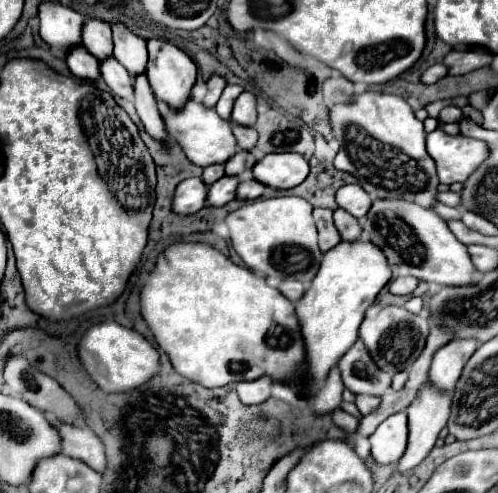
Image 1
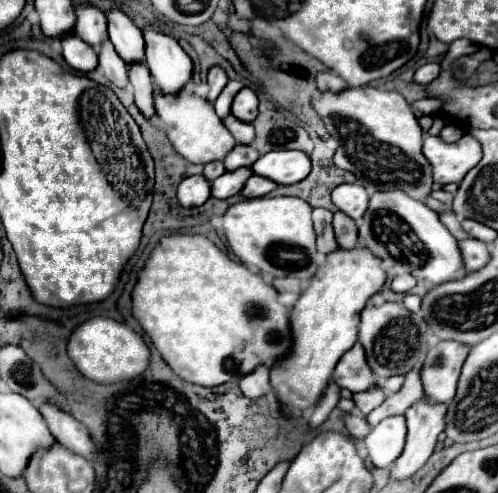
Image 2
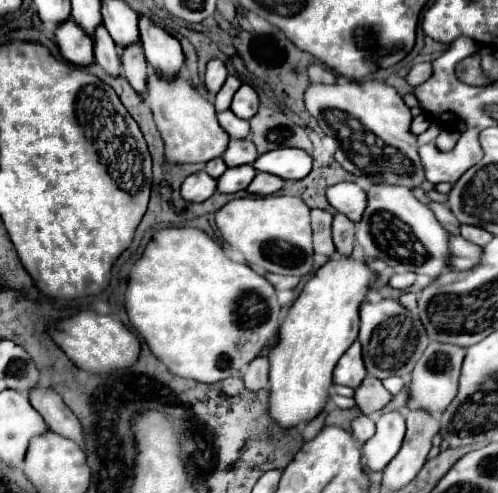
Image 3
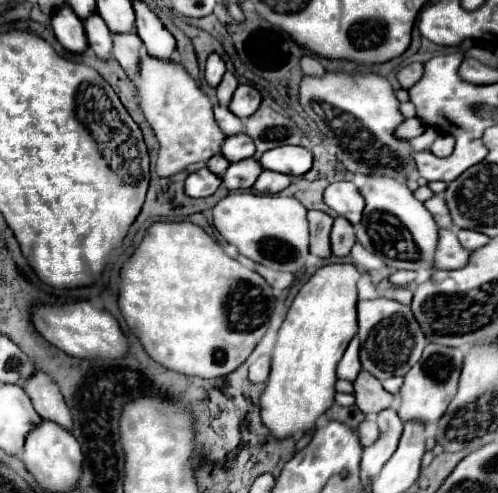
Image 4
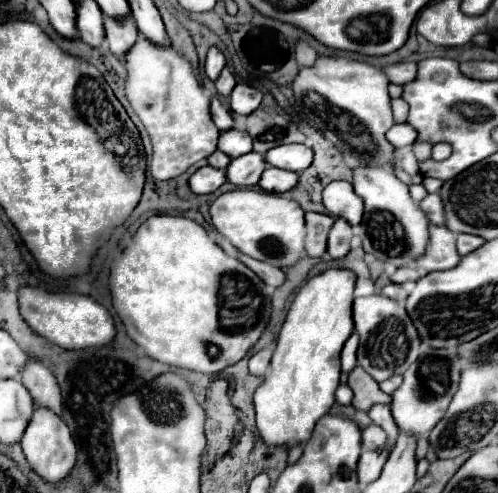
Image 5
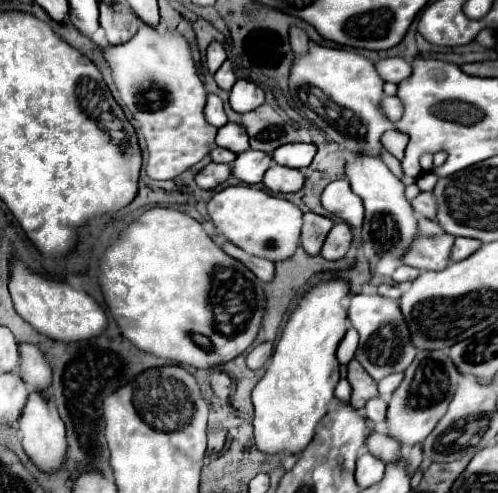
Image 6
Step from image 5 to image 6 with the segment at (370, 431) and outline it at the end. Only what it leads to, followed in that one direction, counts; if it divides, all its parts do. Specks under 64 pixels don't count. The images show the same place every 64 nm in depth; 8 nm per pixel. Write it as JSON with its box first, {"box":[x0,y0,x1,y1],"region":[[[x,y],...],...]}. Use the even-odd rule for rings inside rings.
{"box":[366,432,402,462],"region":[[[372,432],[366,438],[366,448],[370,454],[374,454],[376,458],[380,458],[384,462],[394,462],[402,456],[400,454],[400,442],[392,440],[392,436],[382,434],[382,432]]]}

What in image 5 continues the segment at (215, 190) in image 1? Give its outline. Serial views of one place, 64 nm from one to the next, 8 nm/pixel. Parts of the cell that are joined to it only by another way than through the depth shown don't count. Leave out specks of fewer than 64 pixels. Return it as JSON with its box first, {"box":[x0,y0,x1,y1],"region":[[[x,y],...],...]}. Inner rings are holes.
{"box":[226,152,266,188],"region":[[[248,152],[248,154],[244,154],[240,158],[234,158],[230,162],[230,166],[226,168],[226,178],[234,186],[254,188],[258,184],[258,180],[260,180],[264,168],[266,168],[264,154]]]}

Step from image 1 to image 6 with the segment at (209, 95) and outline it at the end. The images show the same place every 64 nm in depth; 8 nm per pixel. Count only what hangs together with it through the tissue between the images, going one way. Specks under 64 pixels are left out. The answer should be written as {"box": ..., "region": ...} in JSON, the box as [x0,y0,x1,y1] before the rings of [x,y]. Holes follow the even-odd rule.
{"box":[206,42,226,74],"region":[[[212,42],[212,44],[208,46],[208,56],[206,56],[208,72],[210,72],[210,74],[216,74],[216,72],[218,72],[218,68],[224,64],[224,60],[226,60],[226,52],[224,52],[222,44]]]}

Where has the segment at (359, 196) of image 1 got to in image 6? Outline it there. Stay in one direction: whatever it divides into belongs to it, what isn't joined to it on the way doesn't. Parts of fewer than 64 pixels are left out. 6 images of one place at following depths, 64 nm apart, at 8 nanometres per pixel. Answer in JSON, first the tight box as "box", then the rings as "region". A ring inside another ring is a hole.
{"box":[322,180,364,228],"region":[[[336,180],[328,184],[322,192],[322,206],[352,228],[362,226],[364,206],[362,200],[352,192],[348,180]]]}

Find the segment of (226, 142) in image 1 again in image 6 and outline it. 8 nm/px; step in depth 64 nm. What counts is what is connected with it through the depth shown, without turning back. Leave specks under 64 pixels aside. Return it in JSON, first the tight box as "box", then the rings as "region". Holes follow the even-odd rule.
{"box":[104,24,218,180],"region":[[[142,24],[128,44],[104,48],[104,58],[112,68],[124,104],[134,114],[146,136],[150,150],[146,172],[150,178],[172,180],[208,156],[216,144],[214,138],[218,130],[204,118],[206,90],[196,74],[188,42],[178,32],[162,34],[160,30]],[[148,90],[162,92],[162,106],[158,110],[142,108],[142,104],[148,104]]]}

